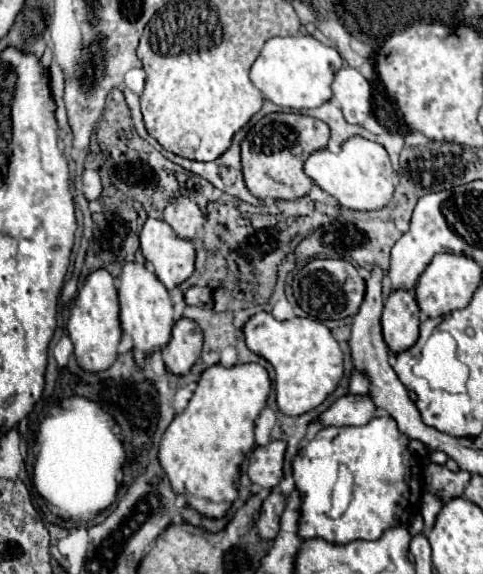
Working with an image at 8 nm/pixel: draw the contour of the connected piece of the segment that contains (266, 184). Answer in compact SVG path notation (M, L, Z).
M271 113L265 115L261 121L257 121L241 141L241 165L243 165L243 177L247 183L247 189L259 197L259 199L299 199L303 197L313 181L305 175L303 163L309 157L309 153L327 147L329 141L329 127L321 119L303 119L307 115L299 113Z

